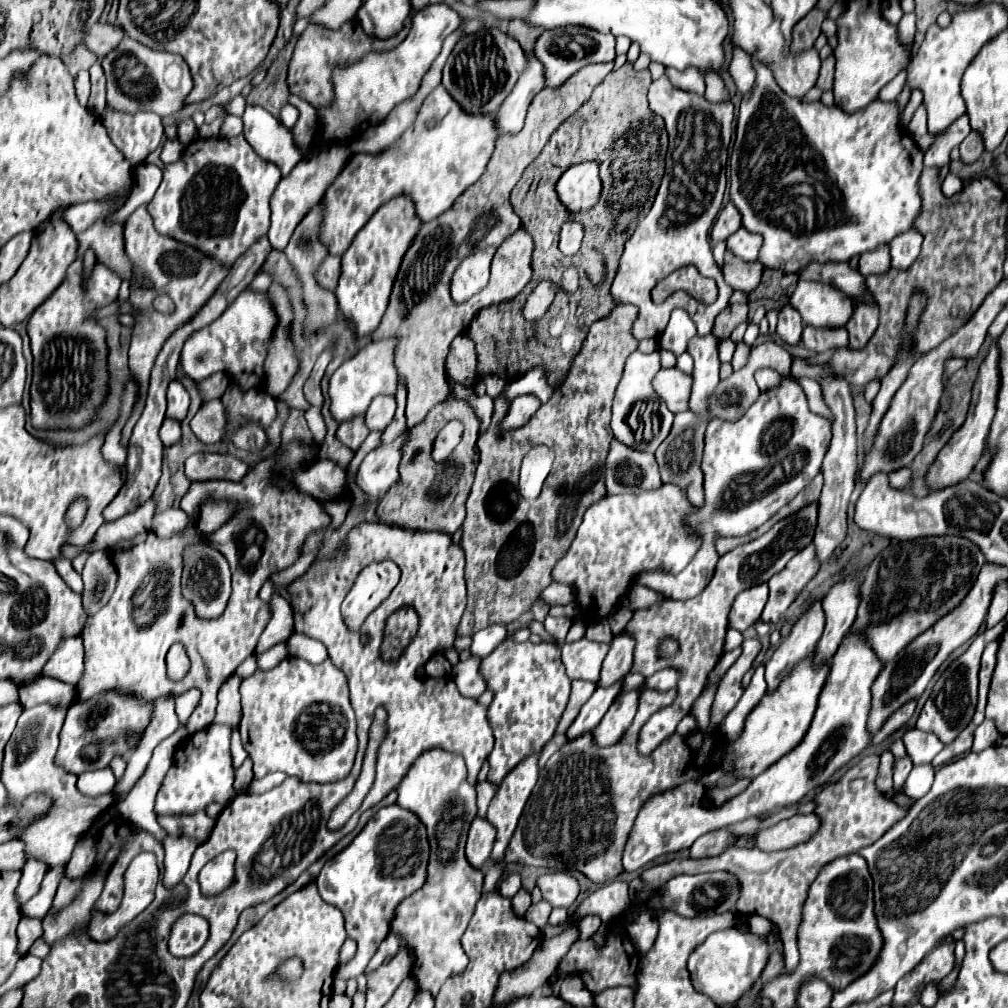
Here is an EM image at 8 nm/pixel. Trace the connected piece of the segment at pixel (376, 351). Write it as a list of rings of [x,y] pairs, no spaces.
[[[379,340],[369,342],[359,354],[355,354],[351,360],[343,362],[335,374],[329,380],[329,398],[331,406],[329,412],[335,422],[343,424],[347,420],[353,420],[355,416],[363,416],[367,412],[367,406],[377,394],[397,394],[397,370],[393,364],[393,350],[395,340]]]

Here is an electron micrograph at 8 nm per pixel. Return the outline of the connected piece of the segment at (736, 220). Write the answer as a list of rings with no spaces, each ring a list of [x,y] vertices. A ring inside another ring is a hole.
[[[727,204],[723,206],[723,210],[719,212],[715,226],[711,230],[711,238],[713,240],[727,240],[735,230],[739,230],[741,226],[741,218],[739,218],[739,210],[735,210],[735,204]]]

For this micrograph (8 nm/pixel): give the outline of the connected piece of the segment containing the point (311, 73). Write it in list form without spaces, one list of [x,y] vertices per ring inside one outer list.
[[[407,18],[405,26],[403,26],[403,30],[399,34],[395,34],[395,36],[391,36],[387,40],[367,36],[361,30],[359,22],[349,22],[349,24],[341,26],[339,30],[329,30],[329,28],[323,28],[323,26],[309,24],[305,28],[305,32],[299,36],[293,58],[291,58],[291,64],[289,64],[287,82],[289,82],[291,94],[307,100],[317,110],[329,108],[333,104],[333,80],[331,80],[331,74],[333,74],[335,68],[347,68],[353,62],[361,60],[369,52],[387,52],[387,50],[395,48],[409,34],[409,30],[411,30],[411,18]]]

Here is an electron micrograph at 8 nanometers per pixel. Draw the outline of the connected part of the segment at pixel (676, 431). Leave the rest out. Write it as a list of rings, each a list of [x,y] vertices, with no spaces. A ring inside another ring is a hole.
[[[689,410],[679,412],[675,416],[675,422],[673,422],[673,428],[671,428],[669,436],[661,442],[661,446],[655,452],[663,482],[671,482],[671,484],[677,484],[677,486],[685,488],[689,500],[693,500],[695,506],[703,504],[703,494],[705,494],[705,490],[703,490],[703,470],[701,470],[705,426],[707,426],[707,422],[697,418],[693,412],[689,412]]]

